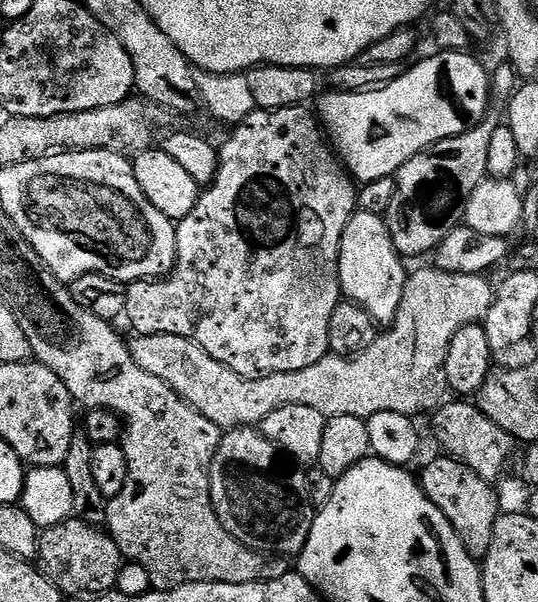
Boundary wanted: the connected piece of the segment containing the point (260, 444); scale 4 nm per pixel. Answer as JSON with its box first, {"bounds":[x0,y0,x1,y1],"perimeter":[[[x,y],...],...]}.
{"bounds":[209,427,315,557],"perimeter":[[[234,427],[226,430],[219,441],[219,449],[213,458],[209,474],[209,492],[213,498],[213,508],[219,521],[243,545],[269,557],[300,556],[309,544],[311,525],[315,518],[311,479],[306,468],[298,465],[262,435],[257,427]]]}

